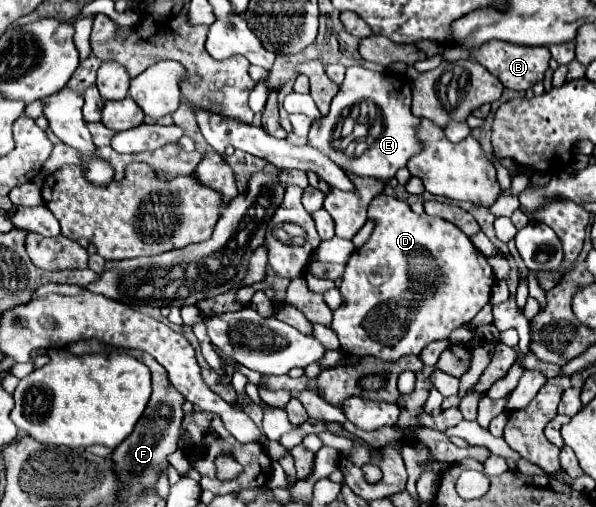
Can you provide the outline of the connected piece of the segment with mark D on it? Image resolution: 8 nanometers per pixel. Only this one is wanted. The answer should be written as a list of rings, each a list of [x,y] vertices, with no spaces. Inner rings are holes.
[[[385,193],[371,201],[369,217],[375,219],[377,225],[367,243],[359,247],[347,261],[339,285],[343,307],[333,311],[331,329],[337,333],[345,353],[357,357],[373,355],[383,361],[395,361],[403,355],[419,355],[423,347],[433,341],[447,339],[453,329],[463,327],[483,309],[485,303],[489,303],[491,287],[495,283],[493,269],[487,263],[487,257],[473,247],[471,239],[463,235],[459,227],[439,217],[415,215],[405,201],[387,197]],[[399,283],[409,283],[401,295]]]

